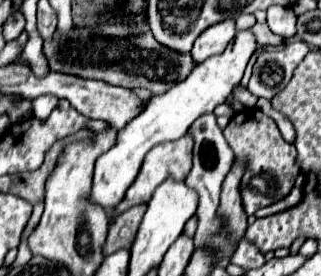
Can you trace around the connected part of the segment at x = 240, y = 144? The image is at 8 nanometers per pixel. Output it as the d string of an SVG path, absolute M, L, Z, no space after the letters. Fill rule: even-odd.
M258 109L240 111L238 115L234 115L230 125L224 129L224 137L230 145L234 145L236 159L250 161L248 171L244 173L244 179L240 185L246 215L254 215L260 207L268 207L268 205L284 199L292 191L294 181L300 175L298 153L296 153L294 145L290 145L282 139L276 123L268 115L264 115Z

